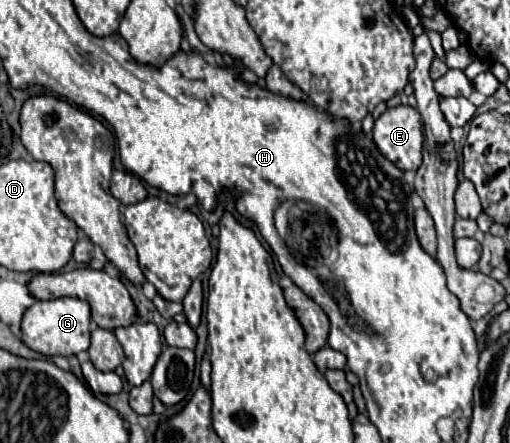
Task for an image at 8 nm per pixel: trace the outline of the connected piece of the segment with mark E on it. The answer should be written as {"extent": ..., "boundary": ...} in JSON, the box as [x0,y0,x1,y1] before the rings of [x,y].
{"extent":[373,105,421,171],"boundary":[[[409,105],[387,109],[373,127],[373,141],[393,165],[401,171],[417,171],[421,165],[421,117]]]}

